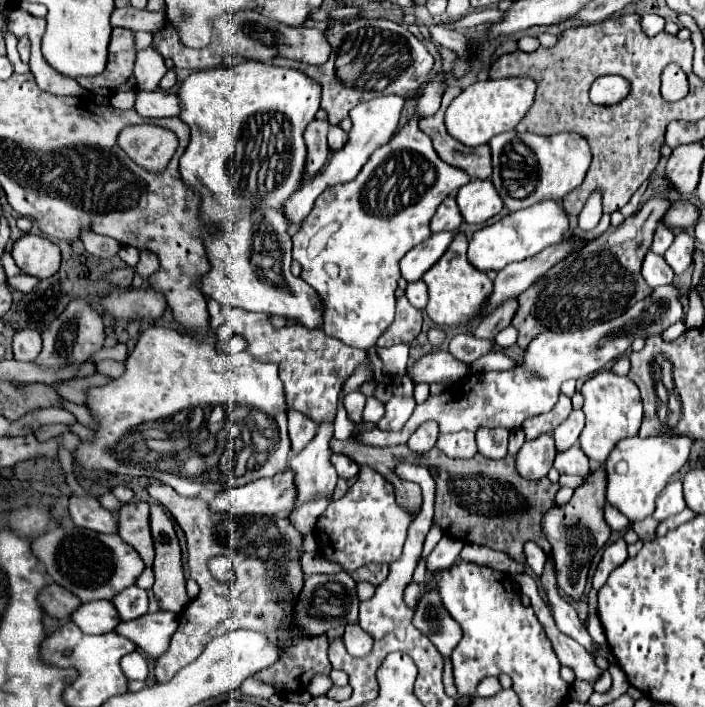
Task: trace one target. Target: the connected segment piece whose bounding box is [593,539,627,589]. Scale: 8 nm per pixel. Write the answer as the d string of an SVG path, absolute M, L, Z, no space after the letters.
M617 539L615 543L611 543L605 553L603 553L603 559L601 563L597 565L595 569L595 575L593 575L593 587L595 589L601 589L609 577L609 573L613 569L617 569L623 561L627 559L627 543L623 539Z

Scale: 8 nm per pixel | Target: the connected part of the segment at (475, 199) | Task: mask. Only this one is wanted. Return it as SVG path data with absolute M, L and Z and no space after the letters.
M473 179L457 191L457 205L467 223L485 223L495 217L503 209L503 201L499 199L493 183Z

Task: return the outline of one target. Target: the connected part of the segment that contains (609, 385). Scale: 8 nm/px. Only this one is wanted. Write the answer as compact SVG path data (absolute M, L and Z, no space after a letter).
M599 371L595 377L585 381L581 387L581 393L585 397L583 413L585 413L585 429L581 431L581 449L589 459L595 459L597 463L605 463L617 441L625 437L635 437L643 419L643 407L637 385L629 377L617 377L611 371Z

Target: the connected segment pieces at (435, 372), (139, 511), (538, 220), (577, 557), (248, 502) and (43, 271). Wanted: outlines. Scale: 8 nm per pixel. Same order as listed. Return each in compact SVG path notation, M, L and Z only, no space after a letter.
M433 351L421 359L417 359L415 363L409 365L409 377L415 383L435 383L435 381L443 381L443 383L455 383L465 379L471 373L469 365L455 359L449 351Z
M131 501L119 509L119 537L127 541L145 561L153 563L153 541L149 533L149 503Z
M539 201L531 207L525 207L525 209L519 209L519 211L505 215L503 219L499 219L497 223L493 223L489 227L475 231L473 239L469 241L467 255L469 255L469 261L479 271L489 271L489 269L499 271L513 261L523 261L531 255L537 255L545 247L561 243L567 233L569 233L569 219L567 219L567 213L561 207L561 203Z
M597 467L585 477L583 485L575 487L575 493L571 499L563 505L557 505L555 509L549 509L541 523L543 533L547 541L551 543L551 557L555 561L559 589L575 603L585 599L583 593L585 593L585 581L587 581L591 559L607 543L611 535L611 529L603 517L603 511L607 505L605 487L607 487L607 473L603 467Z
M285 469L275 477L257 479L257 481L243 485L243 487L235 487L235 489L227 489L223 493L217 493L215 499L209 503L209 509L211 509L211 513L226 513L232 517L250 515L287 518L293 503L295 503L293 471Z
M25 233L19 237L11 251L17 267L37 279L47 279L59 271L61 251L45 237Z

